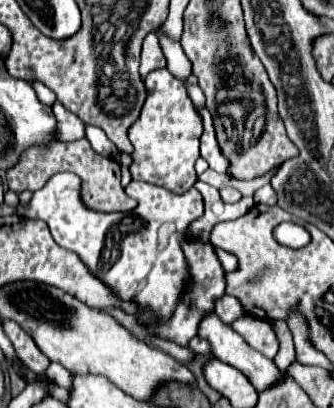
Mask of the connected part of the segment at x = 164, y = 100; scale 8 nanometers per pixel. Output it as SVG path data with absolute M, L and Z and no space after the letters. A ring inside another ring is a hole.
M157 69L147 75L147 101L143 105L141 117L129 129L129 139L133 143L131 153L131 175L137 181L147 181L165 187L173 193L185 193L197 181L195 161L199 159L199 137L203 133L197 109L187 95L185 83L179 81L169 69Z

